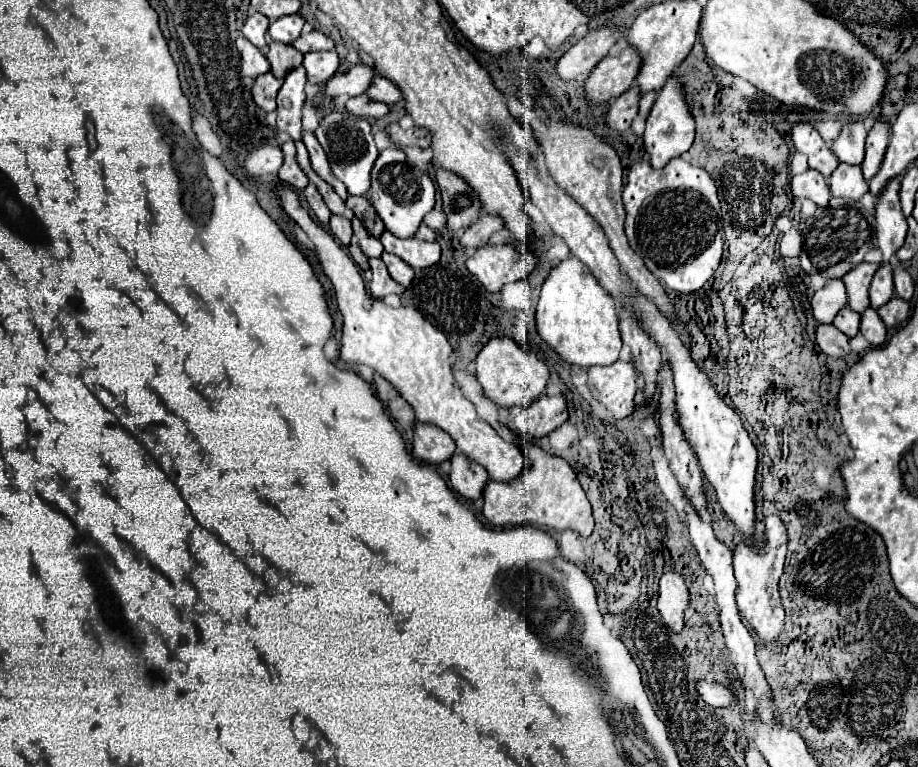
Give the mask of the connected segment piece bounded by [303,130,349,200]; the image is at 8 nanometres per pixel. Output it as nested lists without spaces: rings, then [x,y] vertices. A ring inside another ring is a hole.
[[[305,130],[305,132],[303,132],[303,142],[305,142],[307,150],[309,150],[313,170],[315,170],[325,182],[329,182],[343,200],[347,200],[347,196],[349,196],[349,194],[347,194],[347,188],[343,186],[343,182],[339,182],[339,178],[335,178],[335,176],[331,174],[331,166],[329,166],[329,162],[327,162],[327,154],[325,154],[325,150],[319,146],[319,142],[317,142],[317,138],[315,138],[315,134],[313,134],[311,130]]]

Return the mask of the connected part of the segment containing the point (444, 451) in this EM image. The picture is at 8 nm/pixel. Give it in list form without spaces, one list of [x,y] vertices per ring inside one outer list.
[[[415,422],[413,434],[413,456],[427,464],[441,464],[455,452],[455,442],[445,430],[435,424]]]

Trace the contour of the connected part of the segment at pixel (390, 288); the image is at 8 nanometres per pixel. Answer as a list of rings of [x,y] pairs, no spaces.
[[[371,258],[371,260],[369,260],[369,266],[371,266],[371,272],[373,272],[373,280],[371,280],[371,284],[369,284],[369,290],[371,290],[371,294],[373,294],[375,298],[383,298],[383,296],[387,296],[387,294],[391,294],[391,292],[401,294],[401,292],[405,290],[403,286],[399,286],[399,284],[389,276],[387,266],[383,264],[381,258]]]

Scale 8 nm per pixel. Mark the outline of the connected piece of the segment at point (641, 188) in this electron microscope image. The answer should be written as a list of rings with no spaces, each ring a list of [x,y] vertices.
[[[683,158],[669,160],[661,170],[651,168],[649,160],[641,160],[629,170],[627,184],[623,188],[623,204],[627,210],[625,234],[629,238],[629,246],[637,256],[641,256],[647,270],[673,292],[691,294],[701,290],[717,270],[723,256],[723,218],[713,178],[703,168],[693,166]]]

